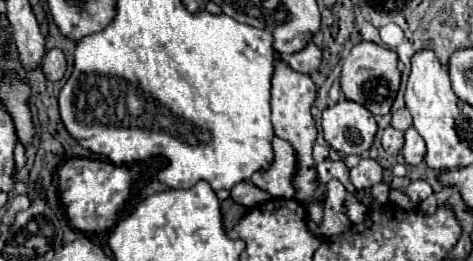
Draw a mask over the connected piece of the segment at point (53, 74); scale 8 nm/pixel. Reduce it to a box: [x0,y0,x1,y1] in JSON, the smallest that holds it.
[42,49,66,81]

